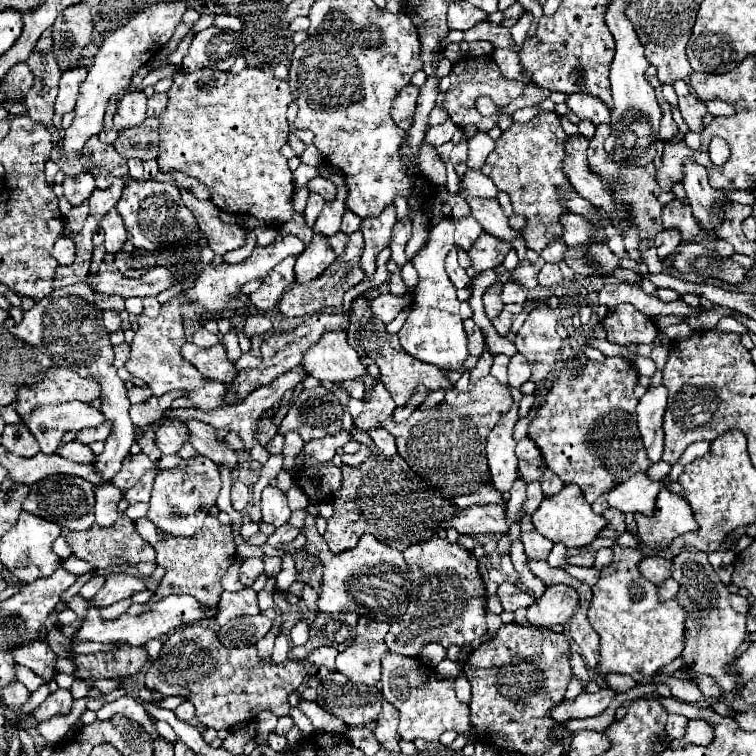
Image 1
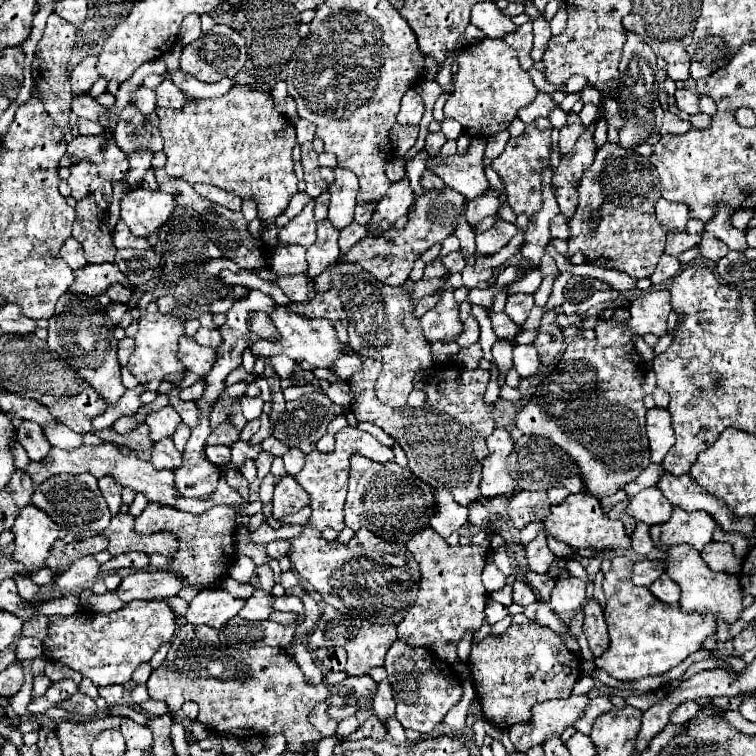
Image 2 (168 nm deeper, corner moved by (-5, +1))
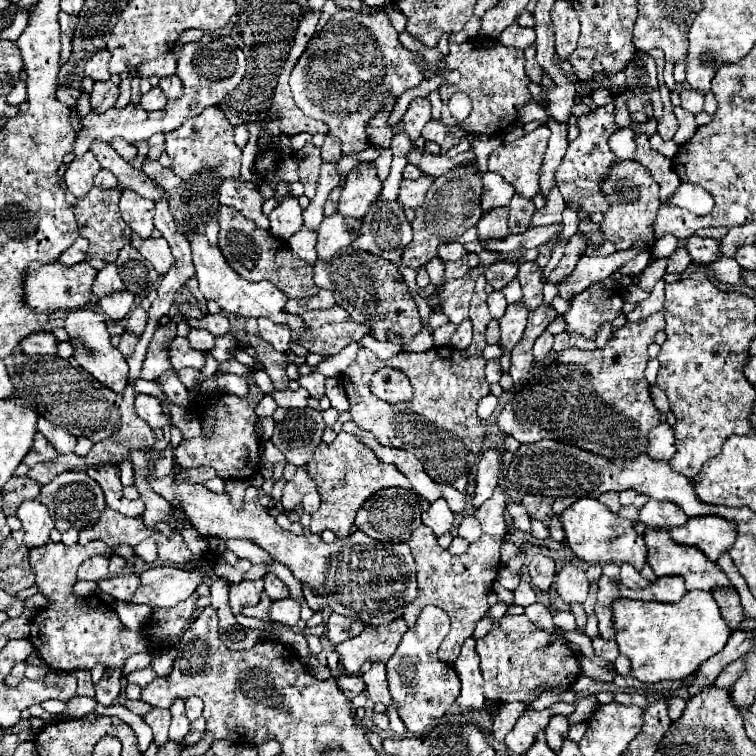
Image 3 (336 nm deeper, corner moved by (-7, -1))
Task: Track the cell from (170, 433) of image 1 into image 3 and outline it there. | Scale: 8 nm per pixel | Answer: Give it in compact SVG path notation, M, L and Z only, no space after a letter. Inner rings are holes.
M136 394L136 414L150 428L162 428L164 424L168 424L168 418L162 412L160 402L154 396L148 396L148 394Z

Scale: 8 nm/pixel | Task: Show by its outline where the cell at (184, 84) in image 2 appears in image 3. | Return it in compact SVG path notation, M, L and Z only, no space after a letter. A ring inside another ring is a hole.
M174 52L164 53L150 62L144 62L138 70L140 76L144 78L150 78L150 76L172 76L176 74L177 59L174 56Z

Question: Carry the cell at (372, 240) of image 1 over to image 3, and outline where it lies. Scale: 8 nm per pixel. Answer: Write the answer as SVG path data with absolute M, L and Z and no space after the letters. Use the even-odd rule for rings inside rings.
M422 176L418 180L402 180L402 186L400 186L400 196L398 196L398 202L406 208L418 208L422 202L424 202L424 196L428 192L428 188L434 184L434 178L432 176Z

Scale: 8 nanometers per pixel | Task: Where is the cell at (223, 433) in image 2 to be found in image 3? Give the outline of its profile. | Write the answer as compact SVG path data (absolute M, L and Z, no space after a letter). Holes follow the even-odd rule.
M256 366L250 368L248 374L248 394L246 396L234 396L234 394L220 394L214 396L214 414L216 414L216 422L210 434L200 434L198 438L190 438L190 440L182 440L176 450L174 450L174 458L176 458L176 466L180 468L192 468L192 466L212 466L218 474L218 478L222 480L248 480L252 478L258 468L260 468L260 438L256 436L254 428L258 422L258 416L254 412L254 408L258 406L258 402L264 398L262 390L252 382L252 372L256 370Z

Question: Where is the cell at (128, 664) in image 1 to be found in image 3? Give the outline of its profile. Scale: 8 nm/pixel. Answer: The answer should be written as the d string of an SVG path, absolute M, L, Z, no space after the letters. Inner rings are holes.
M48 540L46 544L30 550L30 566L36 576L36 586L42 596L48 598L46 608L42 608L34 620L28 640L34 644L38 656L52 668L52 670L76 670L86 668L92 670L96 662L102 662L104 666L124 666L124 660L134 652L148 652L150 644L144 638L142 632L134 632L122 626L118 620L118 614L104 602L98 600L98 596L76 596L74 594L74 580L78 566L92 556L98 554L112 554L112 548L104 544L102 540L94 540L86 546L64 546L62 542L54 544Z

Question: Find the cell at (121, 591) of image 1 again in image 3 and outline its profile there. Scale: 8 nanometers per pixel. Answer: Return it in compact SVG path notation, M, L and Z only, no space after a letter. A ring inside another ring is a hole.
M154 566L140 574L142 584L134 592L134 604L148 604L152 608L170 608L186 600L204 582L206 574L198 568L182 570L174 566Z

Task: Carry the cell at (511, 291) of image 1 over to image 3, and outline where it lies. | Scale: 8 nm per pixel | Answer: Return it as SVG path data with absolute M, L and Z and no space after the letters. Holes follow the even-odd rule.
M520 302L520 304L508 306L506 314L498 320L500 322L500 342L498 342L498 346L502 348L502 356L500 356L502 372L508 372L508 368L510 368L510 350L522 338L522 332L526 328L526 318L528 318L528 310Z

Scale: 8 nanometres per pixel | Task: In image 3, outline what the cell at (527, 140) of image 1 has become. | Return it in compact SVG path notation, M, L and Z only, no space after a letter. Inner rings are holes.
M540 126L514 142L504 142L488 156L488 170L502 174L516 188L516 194L534 198L540 190L538 178L548 138L548 128Z

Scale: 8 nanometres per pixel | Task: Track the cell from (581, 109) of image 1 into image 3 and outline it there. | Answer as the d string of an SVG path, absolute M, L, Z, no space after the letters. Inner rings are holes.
M634 136L638 150L636 150L636 158L638 162L648 170L648 174L660 184L660 202L668 204L668 200L672 198L672 194L676 192L676 188L682 184L678 174L674 172L672 160L664 158L660 152L652 150L648 138L642 136Z

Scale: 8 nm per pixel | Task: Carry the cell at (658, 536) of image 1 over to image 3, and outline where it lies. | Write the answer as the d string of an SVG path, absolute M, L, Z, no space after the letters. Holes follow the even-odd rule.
M696 516L686 526L670 530L670 536L678 544L700 548L710 560L718 560L736 542L736 522L720 516Z

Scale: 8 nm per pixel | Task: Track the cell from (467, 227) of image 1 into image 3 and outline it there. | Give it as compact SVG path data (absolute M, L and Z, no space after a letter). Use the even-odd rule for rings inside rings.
M486 172L484 174L484 192L482 192L482 210L488 212L498 206L508 206L514 196L514 186L506 182L500 174Z

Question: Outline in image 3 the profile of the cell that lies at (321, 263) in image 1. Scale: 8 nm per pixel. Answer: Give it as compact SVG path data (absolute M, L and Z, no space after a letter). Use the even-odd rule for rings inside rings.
M342 214L324 216L320 228L318 228L318 258L328 262L340 248L346 248L356 240L360 234L362 220L358 218L346 218Z

